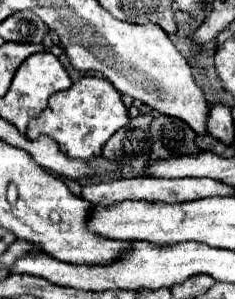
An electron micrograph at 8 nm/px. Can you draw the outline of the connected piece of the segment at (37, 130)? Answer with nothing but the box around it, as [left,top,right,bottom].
[27,76,129,160]

